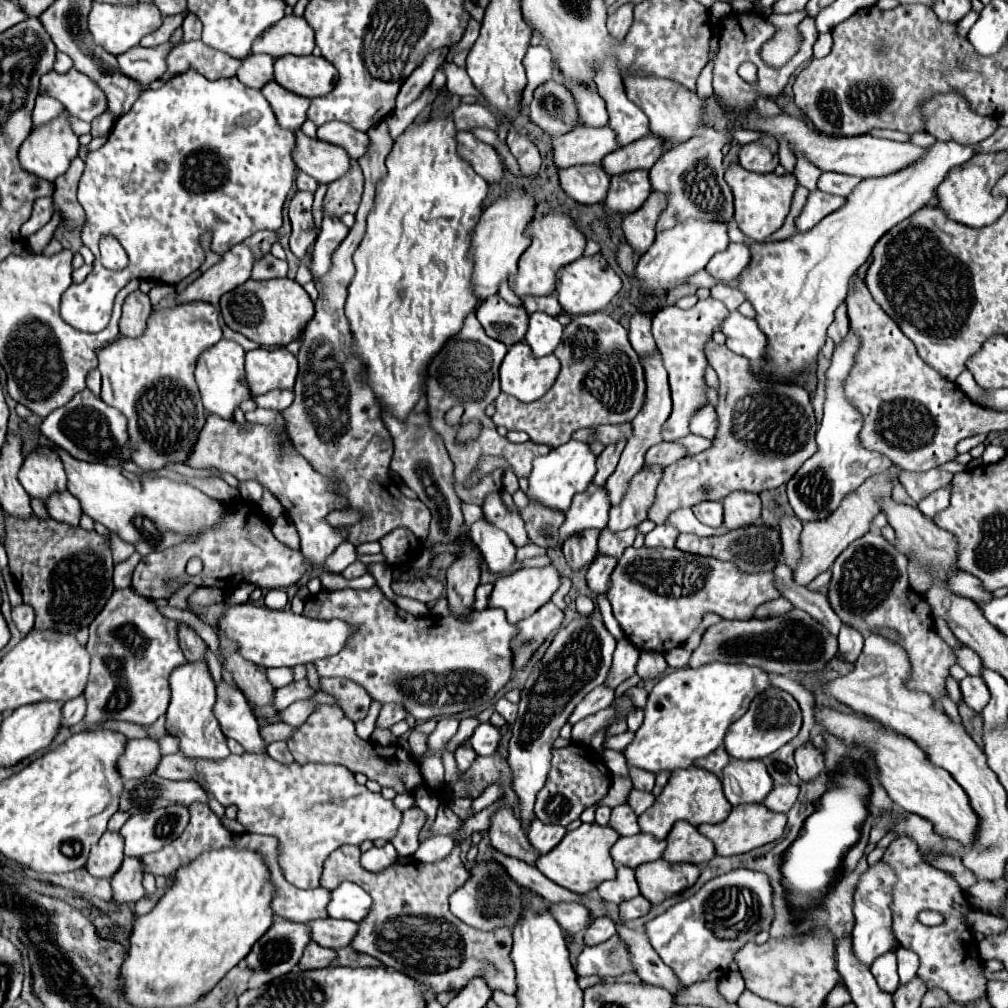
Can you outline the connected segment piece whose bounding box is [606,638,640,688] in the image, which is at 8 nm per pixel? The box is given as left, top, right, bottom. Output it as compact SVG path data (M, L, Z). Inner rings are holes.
M620 638L618 646L616 646L616 652L614 652L614 662L612 662L612 668L610 668L606 684L616 688L626 678L630 678L636 672L634 666L636 666L638 654L640 652L638 652L638 648L632 642L628 642L626 638Z

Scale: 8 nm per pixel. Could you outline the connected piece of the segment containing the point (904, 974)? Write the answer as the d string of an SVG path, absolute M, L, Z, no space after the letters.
M898 948L898 950L896 950L896 956L898 956L898 974L900 974L900 982L906 984L908 980L914 978L916 970L920 968L920 960L918 960L918 956L910 954L910 950L906 950L906 948Z

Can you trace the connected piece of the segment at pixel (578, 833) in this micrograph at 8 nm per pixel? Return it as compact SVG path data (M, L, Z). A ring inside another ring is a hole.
M582 824L580 828L566 832L566 836L560 840L558 846L554 846L548 854L542 854L536 860L536 866L546 878L556 882L558 886L564 886L576 894L586 894L596 888L596 886L588 886L588 884L600 884L604 880L616 878L616 868L612 864L610 848L618 838L620 836L610 826Z

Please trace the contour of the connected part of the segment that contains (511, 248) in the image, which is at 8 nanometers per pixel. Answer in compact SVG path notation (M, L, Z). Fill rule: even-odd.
M508 192L482 212L480 222L472 236L472 248L470 248L470 258L474 262L472 290L478 300L486 300L488 296L496 294L500 282L504 282L504 280L508 280L508 276L516 274L518 258L530 244L524 230L534 216L534 206L536 206L536 202L526 192Z

